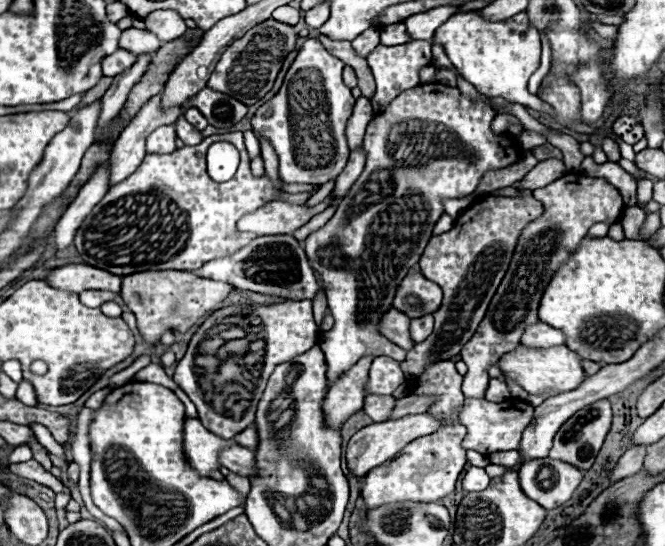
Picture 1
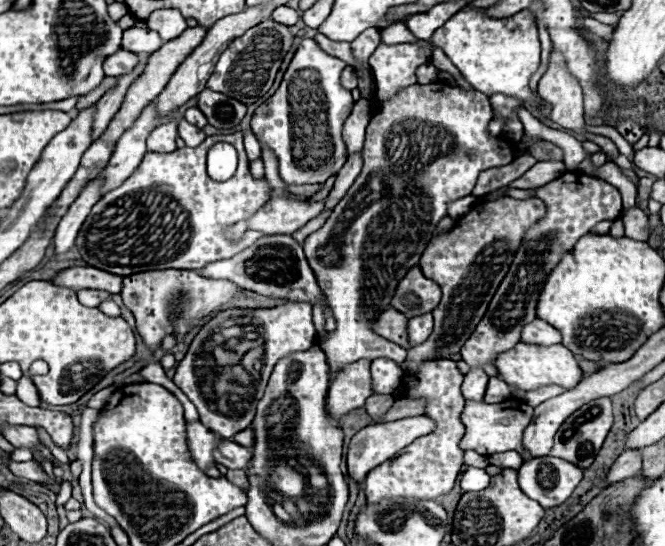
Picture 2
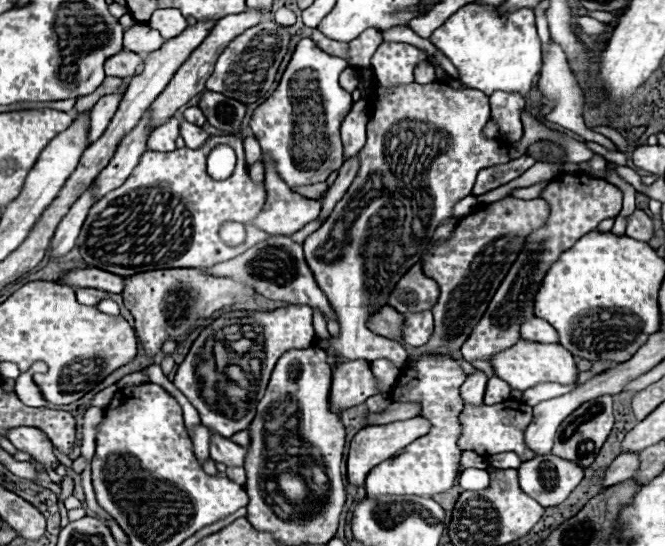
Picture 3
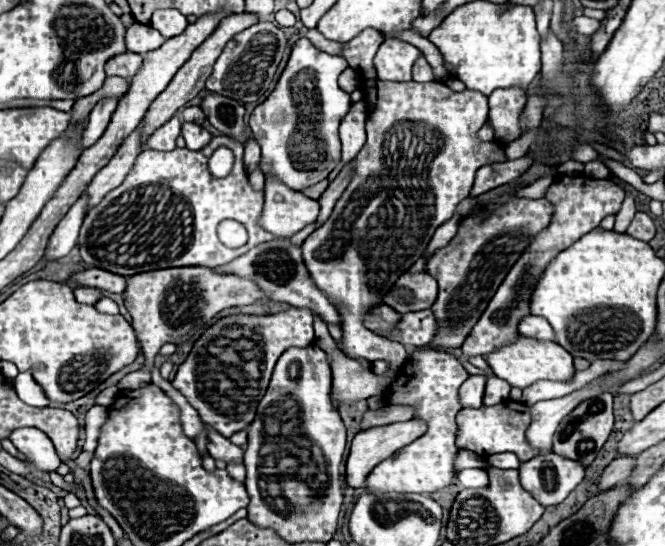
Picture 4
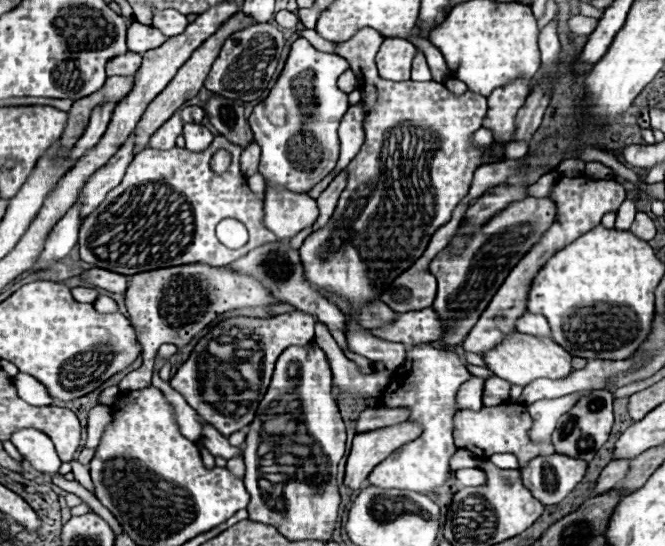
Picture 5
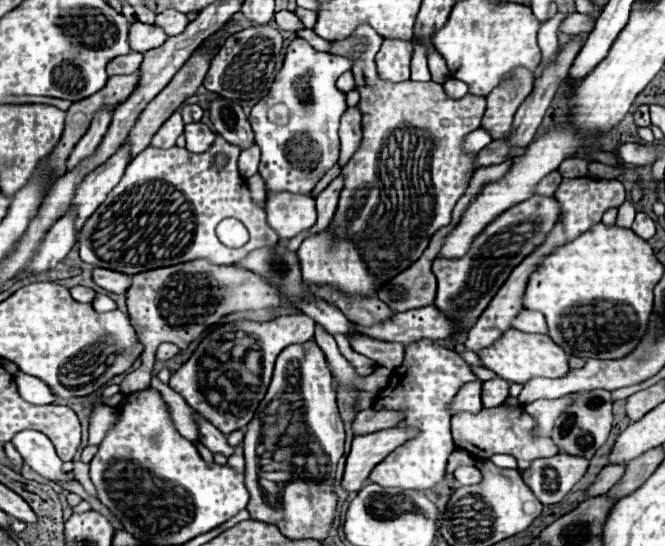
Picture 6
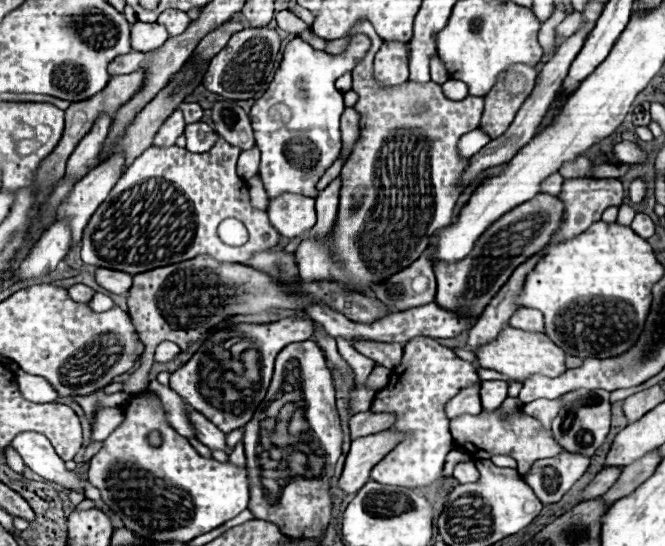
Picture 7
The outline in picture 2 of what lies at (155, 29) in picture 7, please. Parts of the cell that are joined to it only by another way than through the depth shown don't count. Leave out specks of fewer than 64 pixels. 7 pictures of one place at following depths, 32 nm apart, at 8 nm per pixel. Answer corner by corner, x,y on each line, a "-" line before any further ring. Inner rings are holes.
138,26
124,30
124,36
122,36
124,50
130,50
134,54
152,54
160,46
162,46
162,38
158,38
158,34
154,34
154,30
146,30
146,28
138,28

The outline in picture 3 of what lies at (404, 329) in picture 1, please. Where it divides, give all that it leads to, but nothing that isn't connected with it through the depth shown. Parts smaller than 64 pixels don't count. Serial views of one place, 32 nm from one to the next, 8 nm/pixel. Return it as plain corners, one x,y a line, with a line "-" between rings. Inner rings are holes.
382,306
382,310
376,310
376,312
368,318
366,326
368,326
372,332
384,336
384,338
390,338
390,340
398,340
398,342
400,342
402,322
404,322
404,316
402,316
400,312
396,312
396,310
390,308
390,306

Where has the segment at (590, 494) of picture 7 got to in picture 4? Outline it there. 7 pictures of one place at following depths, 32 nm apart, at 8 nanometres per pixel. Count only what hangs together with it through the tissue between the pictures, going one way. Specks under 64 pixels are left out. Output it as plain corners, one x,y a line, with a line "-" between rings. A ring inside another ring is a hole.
622,456
622,458
616,458
614,462
610,462
606,466
606,470
602,472
602,476
600,476
598,492
610,490
610,488
626,482
626,478
630,476
632,468
634,468
634,458
630,458
630,456

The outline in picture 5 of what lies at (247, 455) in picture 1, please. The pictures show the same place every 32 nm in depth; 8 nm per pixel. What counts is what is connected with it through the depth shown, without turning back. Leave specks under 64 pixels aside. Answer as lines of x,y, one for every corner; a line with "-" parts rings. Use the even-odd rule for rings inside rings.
200,420
202,422
202,442
204,446
214,454
214,456
222,456
226,460
238,456
238,448
236,446
230,446
228,438
218,434
218,430
214,430
214,426
210,426
208,422

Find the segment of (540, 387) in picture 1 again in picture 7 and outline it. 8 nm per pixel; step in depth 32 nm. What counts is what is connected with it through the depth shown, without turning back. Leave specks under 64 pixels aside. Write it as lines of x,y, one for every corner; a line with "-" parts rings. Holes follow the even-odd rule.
506,326
506,330
502,330
498,340
488,342
486,346
480,346
478,350
474,350
474,354
476,354
480,368
490,368
500,374
506,374
514,382
522,382
530,374
544,374
544,376
554,378
566,370
564,350
560,346
554,346
554,342
550,342
550,338
546,338
546,334
514,330
512,326

